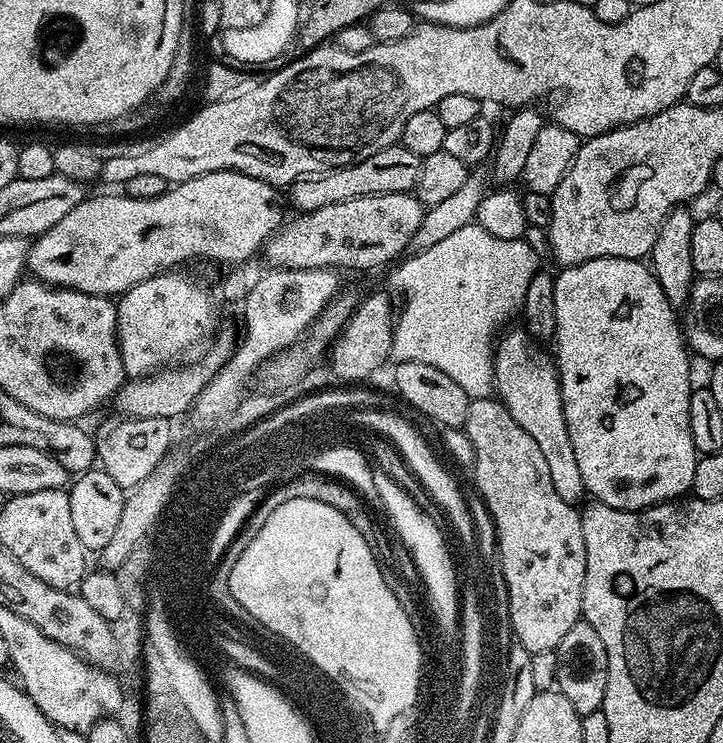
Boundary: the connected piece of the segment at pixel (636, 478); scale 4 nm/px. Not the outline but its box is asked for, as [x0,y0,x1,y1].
[551,258,698,512]

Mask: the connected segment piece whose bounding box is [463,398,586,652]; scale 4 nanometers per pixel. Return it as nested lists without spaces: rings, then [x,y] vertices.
[[[489,398],[486,400],[472,400],[468,405],[466,422],[463,426],[463,432],[468,436],[470,444],[473,447],[473,466],[470,469],[470,476],[476,479],[476,488],[479,499],[484,501],[485,506],[492,518],[493,526],[496,528],[496,548],[495,555],[501,564],[501,574],[503,576],[503,591],[506,593],[506,616],[522,616],[524,612],[530,616],[532,626],[538,628],[538,638],[536,638],[536,652],[555,652],[558,642],[568,631],[570,626],[574,626],[582,619],[580,607],[582,606],[582,590],[584,589],[584,579],[586,578],[586,538],[582,538],[582,522],[580,513],[575,507],[566,502],[558,495],[558,490],[554,490],[554,482],[550,482],[550,466],[546,466],[546,457],[542,455],[542,450],[538,450],[538,442],[510,418],[506,406],[500,403],[499,399]]]

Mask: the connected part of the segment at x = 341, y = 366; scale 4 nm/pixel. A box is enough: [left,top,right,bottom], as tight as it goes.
[327,292,394,380]

